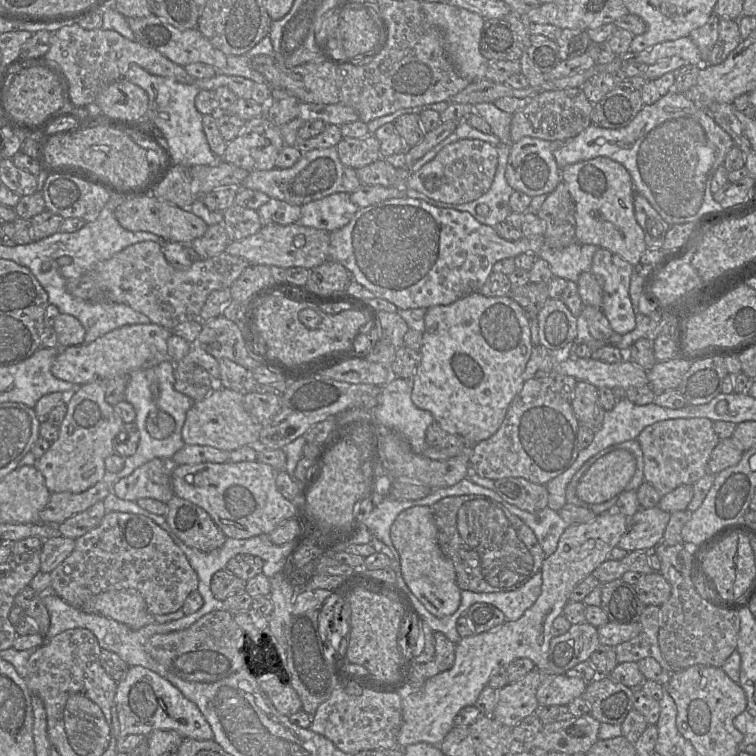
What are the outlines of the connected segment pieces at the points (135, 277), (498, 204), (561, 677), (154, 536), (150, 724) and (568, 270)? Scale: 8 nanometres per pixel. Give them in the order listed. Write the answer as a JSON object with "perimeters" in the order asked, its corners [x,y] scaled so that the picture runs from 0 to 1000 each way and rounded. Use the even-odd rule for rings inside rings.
{"perimeters":[[[[189,319],[172,324],[146,343],[130,347],[120,357],[101,370],[95,390],[116,399],[152,399],[171,403],[196,418],[201,427],[228,437],[237,427],[263,423],[265,411],[275,393],[284,384],[304,381],[308,373],[329,352],[329,347],[295,332],[275,343],[259,343],[246,357],[229,354],[220,344],[214,321]]],[[[664,189],[657,193],[659,220],[649,247],[642,257],[624,267],[599,270],[578,266],[544,249],[536,249],[536,258],[542,262],[560,265],[571,272],[620,280],[634,295],[655,302],[657,296],[668,292],[671,286],[677,280],[673,262],[680,250],[672,243],[668,233],[675,196],[676,193]],[[634,271],[647,274],[644,286],[631,282],[630,276]]],[[[749,892],[718,893],[710,913],[710,927],[720,934],[745,934],[769,922],[779,903]]],[[[165,677],[140,679],[134,692],[104,710],[97,730],[67,758],[67,778],[89,799],[106,806],[119,791],[146,780],[177,779],[189,790],[202,815],[220,813],[239,806],[246,791],[262,780],[262,761],[243,730],[225,708],[198,685]]],[[[172,881],[167,894],[155,903],[152,934],[159,955],[159,971],[155,976],[164,978],[172,971],[196,974],[202,966],[233,967],[241,976],[258,979],[280,979],[283,972],[279,960],[266,943],[262,934],[247,925],[241,915],[209,890],[189,881]]],[[[762,319],[745,329],[720,329],[712,340],[726,348],[733,366],[762,374],[769,361],[782,358],[784,340],[791,329],[787,324]]]]}

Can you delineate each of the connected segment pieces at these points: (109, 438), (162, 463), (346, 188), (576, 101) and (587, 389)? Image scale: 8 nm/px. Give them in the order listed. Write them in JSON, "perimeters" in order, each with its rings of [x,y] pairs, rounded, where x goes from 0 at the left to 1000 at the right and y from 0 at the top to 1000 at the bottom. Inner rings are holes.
{"perimeters":[[[[126,503],[107,509],[99,520],[89,525],[89,546],[78,565],[78,577],[45,615],[56,626],[61,644],[67,652],[108,652],[138,634],[139,607],[152,599],[151,590],[156,586],[156,575],[164,563],[151,538],[139,529],[140,512],[142,504]]],[[[205,606],[153,638],[149,652],[163,661],[201,659],[221,667],[230,656],[226,630],[234,616],[226,606]]],[[[444,193],[399,202],[396,213],[384,222],[333,226],[321,241],[324,249],[345,253],[358,262],[397,274],[442,255],[464,257],[476,246],[472,226],[451,214]]],[[[769,116],[718,120],[705,127],[701,136],[677,152],[675,180],[679,189],[692,181],[722,187],[747,187],[763,180],[782,163],[784,138]]],[[[765,504],[755,529],[758,544],[769,561],[784,570],[794,567],[800,542],[794,533],[791,515],[774,504]]]]}

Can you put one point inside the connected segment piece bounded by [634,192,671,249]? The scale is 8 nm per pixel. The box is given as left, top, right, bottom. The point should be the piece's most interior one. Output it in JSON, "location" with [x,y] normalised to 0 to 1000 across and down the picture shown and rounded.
{"location":[866,302]}

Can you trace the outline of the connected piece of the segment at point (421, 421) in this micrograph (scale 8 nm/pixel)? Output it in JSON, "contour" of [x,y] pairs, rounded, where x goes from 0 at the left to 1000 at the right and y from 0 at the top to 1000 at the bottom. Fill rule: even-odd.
{"contour":[[[517,499],[505,512],[501,533],[492,542],[492,550],[508,569],[532,575],[550,601],[558,601],[563,591],[565,566],[575,557],[566,544],[554,541],[544,528],[546,501]]]}

